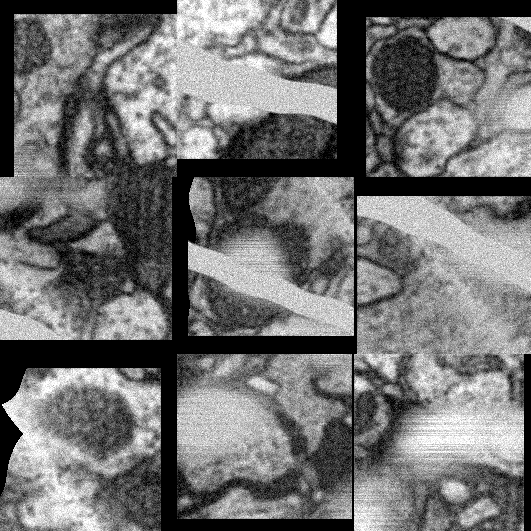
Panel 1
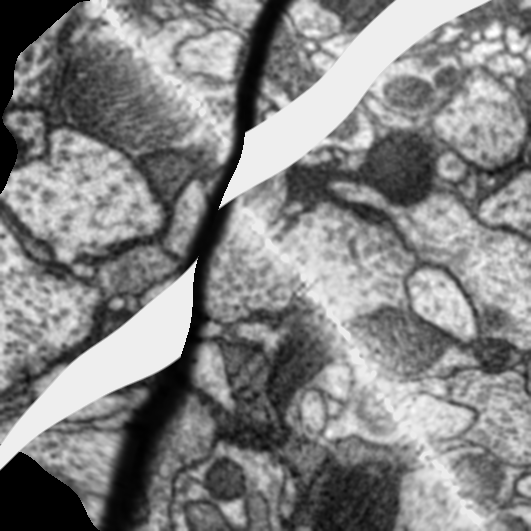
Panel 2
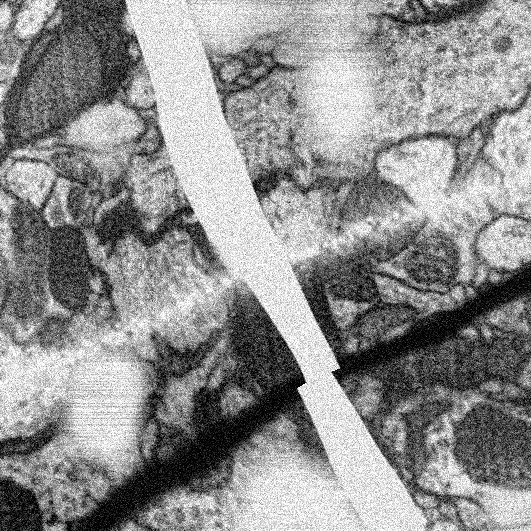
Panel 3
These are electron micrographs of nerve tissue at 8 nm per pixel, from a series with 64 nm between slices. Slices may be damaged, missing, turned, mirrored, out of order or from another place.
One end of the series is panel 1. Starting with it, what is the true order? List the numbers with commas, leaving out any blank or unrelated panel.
1, 3, 2

